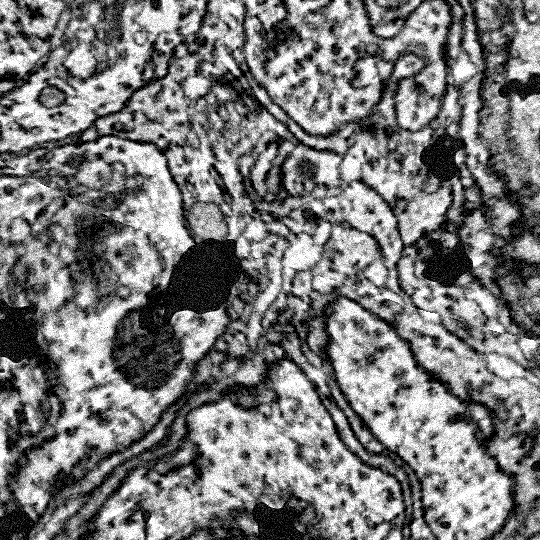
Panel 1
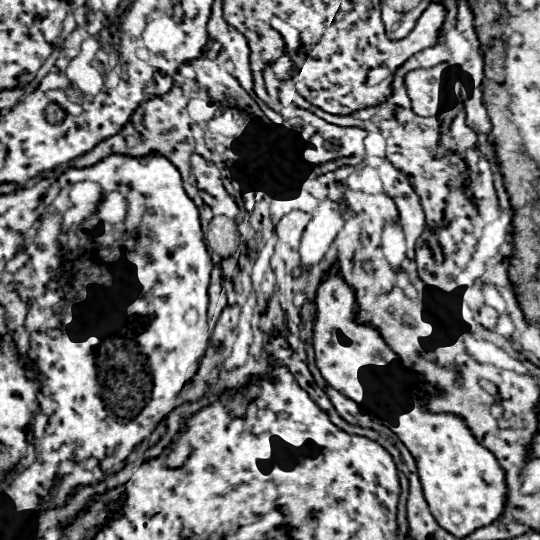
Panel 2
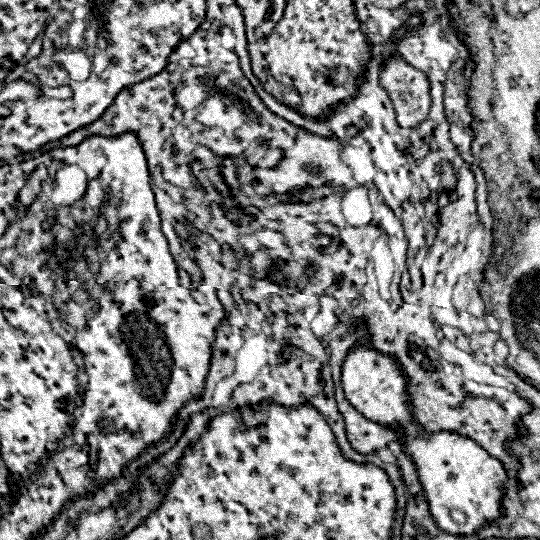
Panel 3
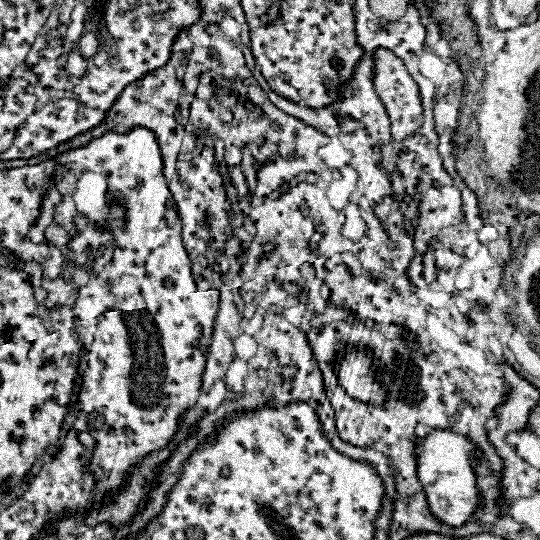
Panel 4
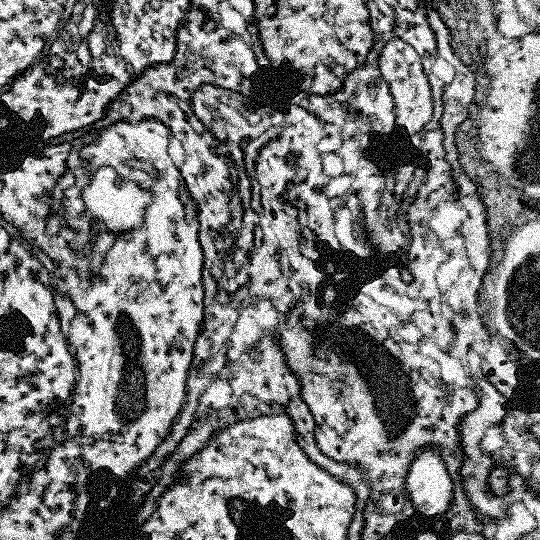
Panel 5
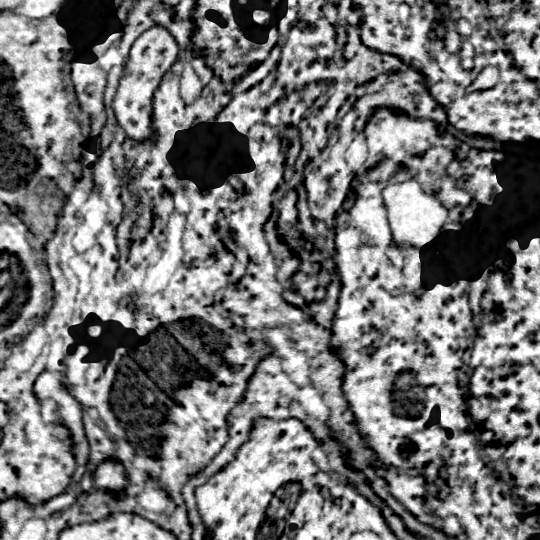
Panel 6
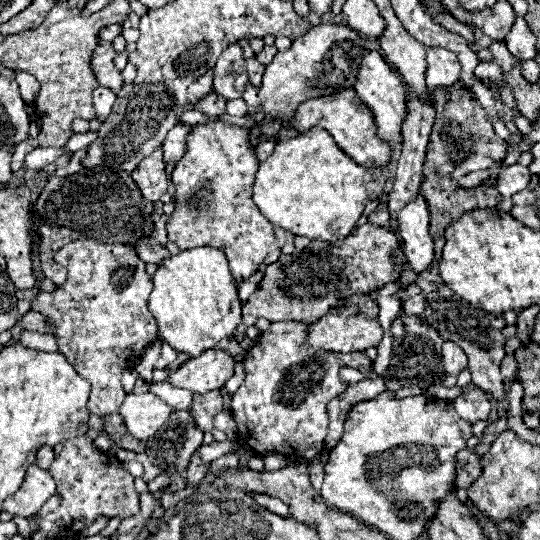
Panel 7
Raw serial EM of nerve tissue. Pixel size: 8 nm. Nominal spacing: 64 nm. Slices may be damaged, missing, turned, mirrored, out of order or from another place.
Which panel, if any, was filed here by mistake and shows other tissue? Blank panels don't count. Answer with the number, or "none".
7

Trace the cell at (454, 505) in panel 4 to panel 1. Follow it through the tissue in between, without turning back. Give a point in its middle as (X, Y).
(465, 499)

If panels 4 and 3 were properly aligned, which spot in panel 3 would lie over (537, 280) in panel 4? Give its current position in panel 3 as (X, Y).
(511, 286)

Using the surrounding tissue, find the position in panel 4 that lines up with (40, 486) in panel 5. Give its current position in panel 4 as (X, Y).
(54, 482)

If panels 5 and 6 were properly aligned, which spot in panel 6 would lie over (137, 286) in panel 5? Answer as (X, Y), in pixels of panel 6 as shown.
(406, 289)

